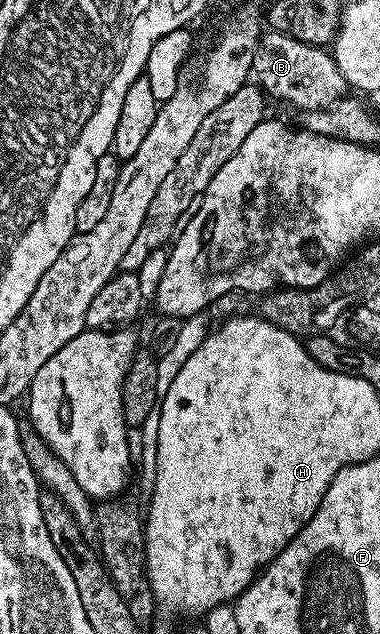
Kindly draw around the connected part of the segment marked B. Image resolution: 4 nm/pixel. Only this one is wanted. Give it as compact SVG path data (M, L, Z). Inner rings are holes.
M269 29L266 32L265 36L262 34L257 40L251 72L256 86L260 87L266 96L273 98L274 95L275 98L290 103L297 111L323 110L346 98L347 84L343 73L339 73L339 69L333 64L332 54L326 48L307 45L295 37L283 34L282 31Z

